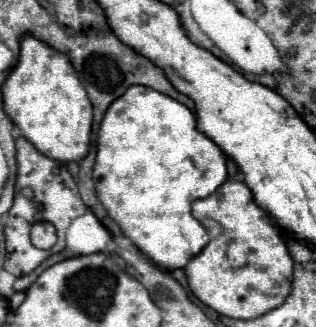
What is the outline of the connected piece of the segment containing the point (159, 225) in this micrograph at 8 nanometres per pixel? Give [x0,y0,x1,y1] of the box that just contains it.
[93,86,228,270]

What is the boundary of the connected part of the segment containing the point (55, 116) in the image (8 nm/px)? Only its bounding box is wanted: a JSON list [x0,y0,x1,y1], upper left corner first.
[3,36,93,162]

